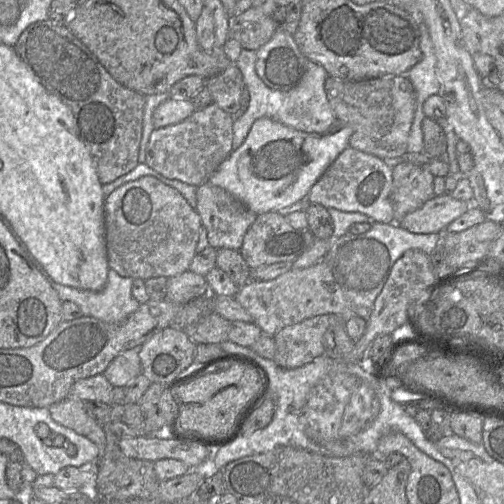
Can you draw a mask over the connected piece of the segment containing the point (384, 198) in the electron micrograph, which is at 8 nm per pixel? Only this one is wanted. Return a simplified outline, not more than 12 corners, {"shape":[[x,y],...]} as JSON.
{"shape":[[347,147],[310,204],[394,223],[392,168]]}

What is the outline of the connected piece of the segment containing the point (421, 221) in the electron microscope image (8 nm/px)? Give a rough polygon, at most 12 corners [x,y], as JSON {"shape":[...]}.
{"shape":[[435,196],[398,225],[416,234],[438,233],[470,204]]}

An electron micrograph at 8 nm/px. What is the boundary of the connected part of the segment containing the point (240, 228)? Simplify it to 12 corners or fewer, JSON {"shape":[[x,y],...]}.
{"shape":[[205,182],[196,211],[215,249],[239,251],[257,218],[226,190]]}

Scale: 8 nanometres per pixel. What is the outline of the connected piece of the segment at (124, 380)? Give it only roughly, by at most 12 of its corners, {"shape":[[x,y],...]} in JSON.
{"shape":[[139,347],[116,356],[102,375],[124,387],[141,374]]}

